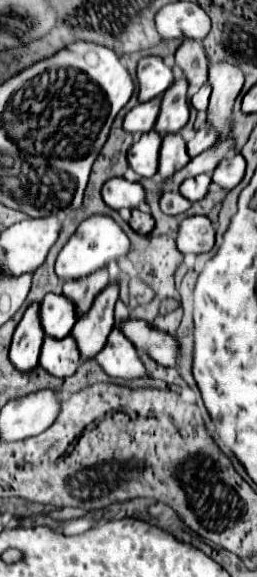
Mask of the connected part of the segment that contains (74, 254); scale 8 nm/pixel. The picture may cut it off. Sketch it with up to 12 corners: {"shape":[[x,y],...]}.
{"shape":[[108,215],[84,219],[56,259],[60,279],[88,277],[130,253]]}

